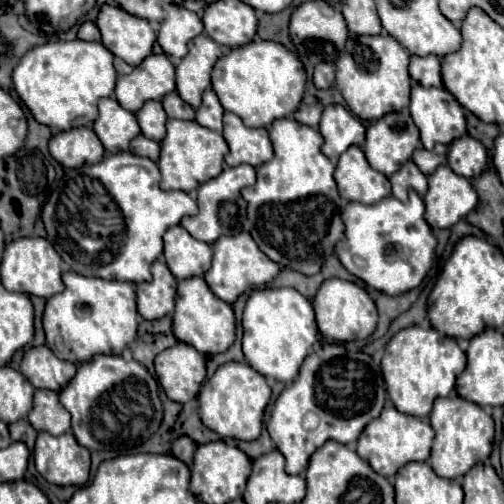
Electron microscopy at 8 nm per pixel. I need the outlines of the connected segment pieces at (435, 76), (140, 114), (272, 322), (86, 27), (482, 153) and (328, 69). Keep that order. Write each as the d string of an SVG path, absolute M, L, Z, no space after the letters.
M412 56L410 58L410 76L422 86L442 86L440 78L440 60L436 56Z
M150 100L146 102L146 106L142 106L142 110L136 112L136 118L138 118L138 124L140 124L140 130L146 138L154 140L154 142L162 142L162 138L166 136L166 112L162 110L162 104L156 102L156 100Z
M294 288L254 290L242 314L242 328L242 350L246 362L262 376L284 384L290 384L296 378L302 360L308 356L308 350L318 336L312 304Z
M84 22L78 28L78 38L80 40L88 40L88 42L98 42L100 40L100 30L96 28L94 22Z
M462 136L448 146L448 166L464 178L474 178L484 172L488 164L486 148L472 136Z
M320 62L314 70L314 86L316 88L330 88L334 84L334 66L328 62Z

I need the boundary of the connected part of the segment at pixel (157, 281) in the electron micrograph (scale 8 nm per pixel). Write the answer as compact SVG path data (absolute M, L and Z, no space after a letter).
M162 260L152 264L152 280L136 286L138 314L144 320L158 320L174 312L176 278Z

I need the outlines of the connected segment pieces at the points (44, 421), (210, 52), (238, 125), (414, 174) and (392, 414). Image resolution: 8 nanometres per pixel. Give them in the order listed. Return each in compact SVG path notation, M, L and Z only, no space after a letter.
M52 390L34 392L34 408L28 420L38 432L50 432L54 436L70 432L70 412L60 404L58 392Z
M202 34L190 42L188 54L176 66L176 92L194 110L202 104L202 92L210 86L210 72L220 56L218 44Z
M224 114L224 138L230 146L226 156L228 166L250 164L258 168L274 156L268 132L264 128L248 128L236 114Z
M412 160L406 162L396 174L392 174L390 182L392 182L392 194L398 200L406 200L408 198L408 188L414 188L420 196L424 196L426 190L428 190L426 176L418 170L418 166Z
M394 406L384 408L378 418L374 418L358 438L358 456L368 460L370 466L384 478L396 476L396 472L408 462L424 462L430 456L434 440L434 430L426 420L398 412Z

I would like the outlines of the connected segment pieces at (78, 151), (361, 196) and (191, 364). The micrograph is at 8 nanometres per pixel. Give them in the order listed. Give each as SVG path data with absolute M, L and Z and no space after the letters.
M74 128L50 140L50 154L66 168L94 164L104 158L104 146L92 128Z
M350 146L336 166L334 180L338 184L338 192L344 200L374 204L386 196L390 196L390 182L384 174L370 168L362 148Z
M184 342L160 352L154 368L166 396L180 404L192 400L206 378L204 356Z

